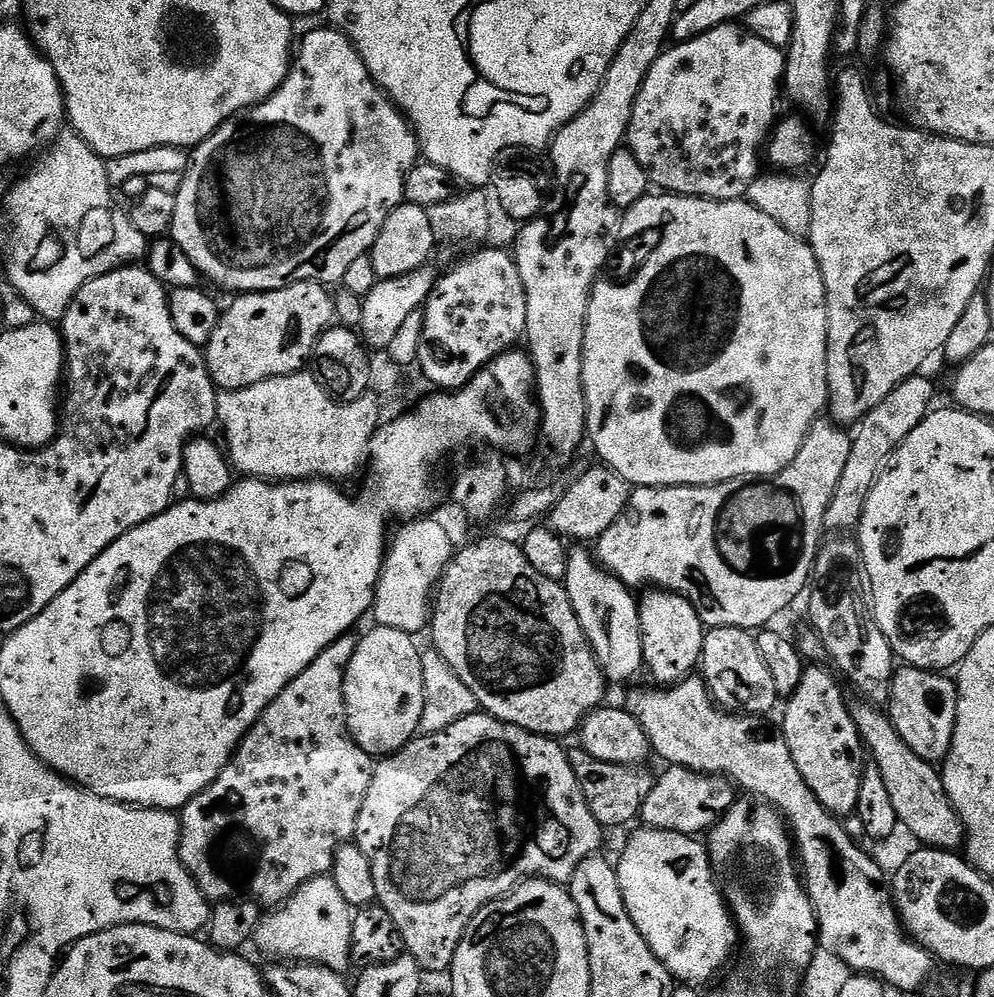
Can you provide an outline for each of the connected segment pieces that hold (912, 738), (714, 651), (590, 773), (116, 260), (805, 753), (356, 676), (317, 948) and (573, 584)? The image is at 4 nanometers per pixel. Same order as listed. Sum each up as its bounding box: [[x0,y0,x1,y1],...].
[[886,667,956,766],[702,628,778,718],[567,746,654,828],[4,130,146,322],[782,666,866,818],[344,626,424,758],[254,875,354,973],[562,546,645,685]]

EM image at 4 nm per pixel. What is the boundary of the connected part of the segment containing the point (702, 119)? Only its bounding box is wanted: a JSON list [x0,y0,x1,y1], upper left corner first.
[626,23,786,200]

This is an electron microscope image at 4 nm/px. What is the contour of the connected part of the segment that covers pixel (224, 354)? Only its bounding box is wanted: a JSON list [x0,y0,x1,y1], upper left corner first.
[203,280,336,392]

